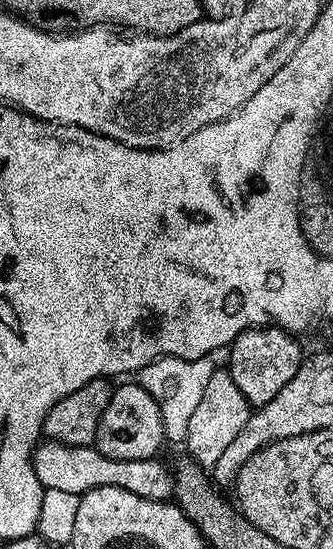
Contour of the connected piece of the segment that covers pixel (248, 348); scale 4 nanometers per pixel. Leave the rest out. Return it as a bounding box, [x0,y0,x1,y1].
[228,327,304,407]

